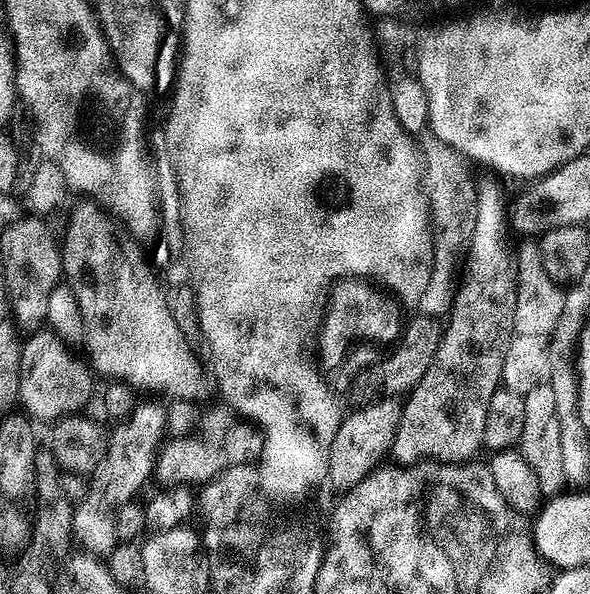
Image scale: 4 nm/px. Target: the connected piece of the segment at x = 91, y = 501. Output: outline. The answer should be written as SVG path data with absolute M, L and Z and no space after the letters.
M140 401L127 418L110 431L107 450L90 472L91 483L87 486L87 495L83 503L74 509L74 537L84 551L96 556L107 556L117 545L115 532L115 513L119 506L132 501L135 494L156 471L156 455L164 441L163 429L167 426L167 414L159 402Z

